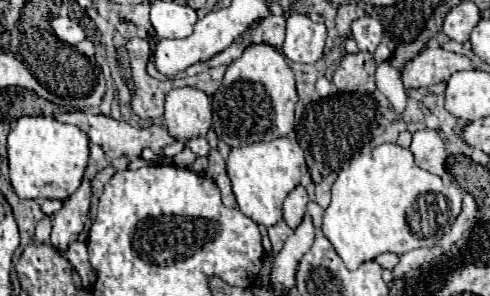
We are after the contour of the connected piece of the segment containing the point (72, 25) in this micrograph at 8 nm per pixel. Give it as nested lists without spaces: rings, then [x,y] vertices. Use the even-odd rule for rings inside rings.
[[[57,17],[57,19],[53,19],[53,21],[51,21],[51,27],[53,27],[55,35],[57,35],[61,41],[69,43],[69,45],[77,45],[77,43],[81,43],[81,41],[85,39],[85,33],[83,33],[83,29],[79,27],[79,23],[71,21],[69,17]]]

